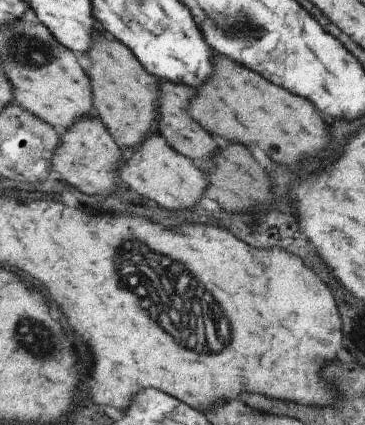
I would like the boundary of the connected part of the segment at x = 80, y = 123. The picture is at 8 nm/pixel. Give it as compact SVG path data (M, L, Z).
M82 116L66 128L59 138L59 144L51 159L50 173L82 193L103 196L120 185L115 169L121 161L121 149L98 117Z

